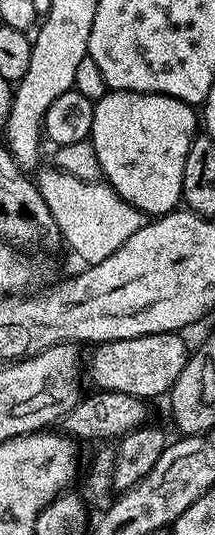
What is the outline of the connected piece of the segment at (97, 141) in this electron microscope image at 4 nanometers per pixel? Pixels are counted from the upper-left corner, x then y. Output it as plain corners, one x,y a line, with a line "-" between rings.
111,90
101,100
95,101
95,106
90,139
94,151
98,153
98,162
102,162
103,179
145,217
155,218
177,211
182,204
182,174
186,170
186,154
190,154
190,146
198,135
197,109
166,94

